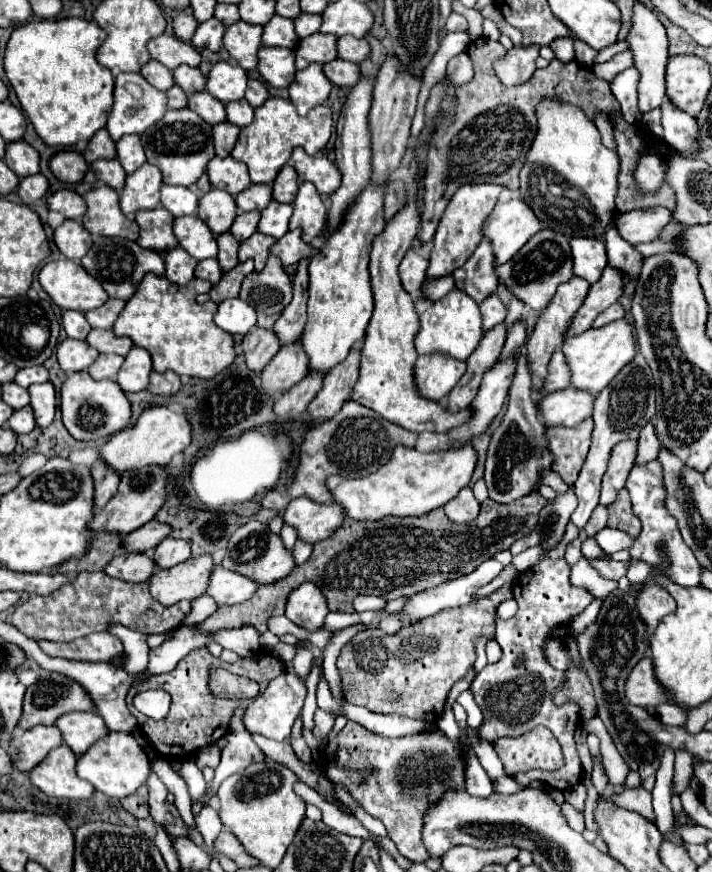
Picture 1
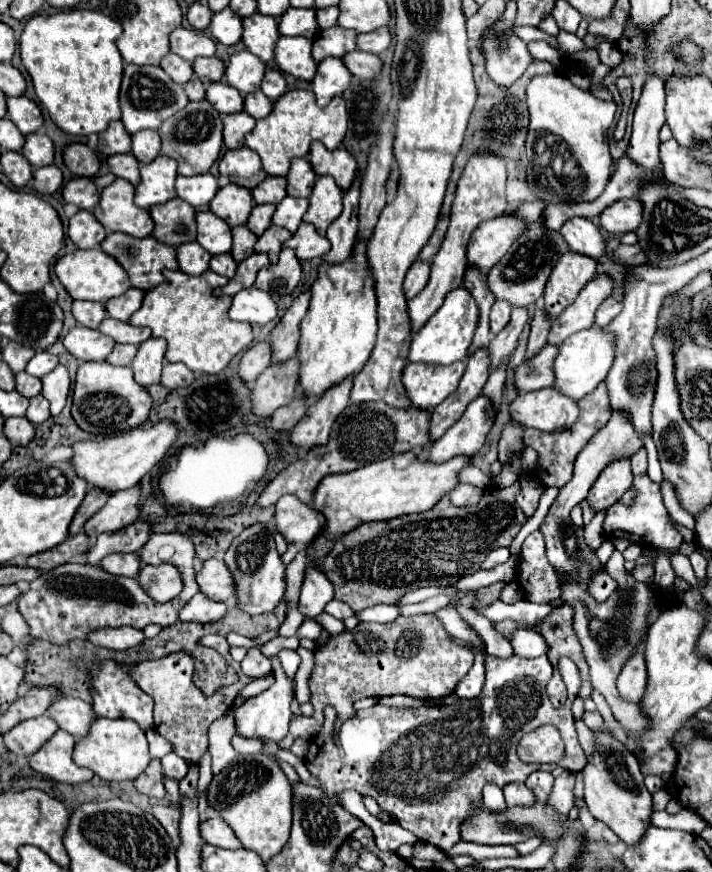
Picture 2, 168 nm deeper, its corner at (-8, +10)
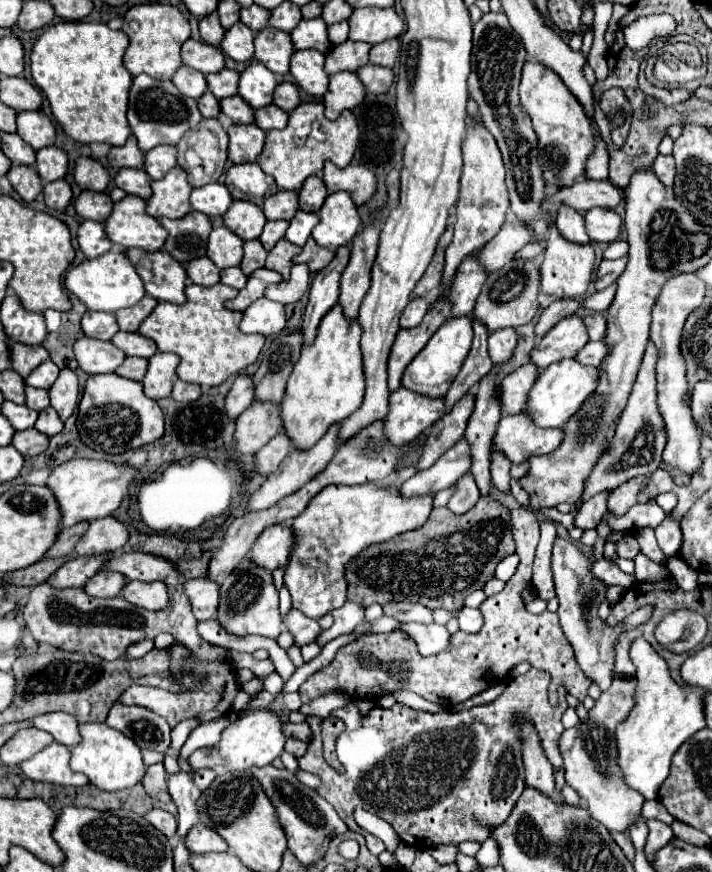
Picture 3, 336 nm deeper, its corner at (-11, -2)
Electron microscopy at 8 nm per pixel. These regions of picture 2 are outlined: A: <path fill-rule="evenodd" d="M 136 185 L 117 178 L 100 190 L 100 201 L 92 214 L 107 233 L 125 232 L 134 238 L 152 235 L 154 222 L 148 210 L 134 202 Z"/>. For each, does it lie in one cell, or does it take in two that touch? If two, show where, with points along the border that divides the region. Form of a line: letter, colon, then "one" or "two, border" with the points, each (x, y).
A: one

